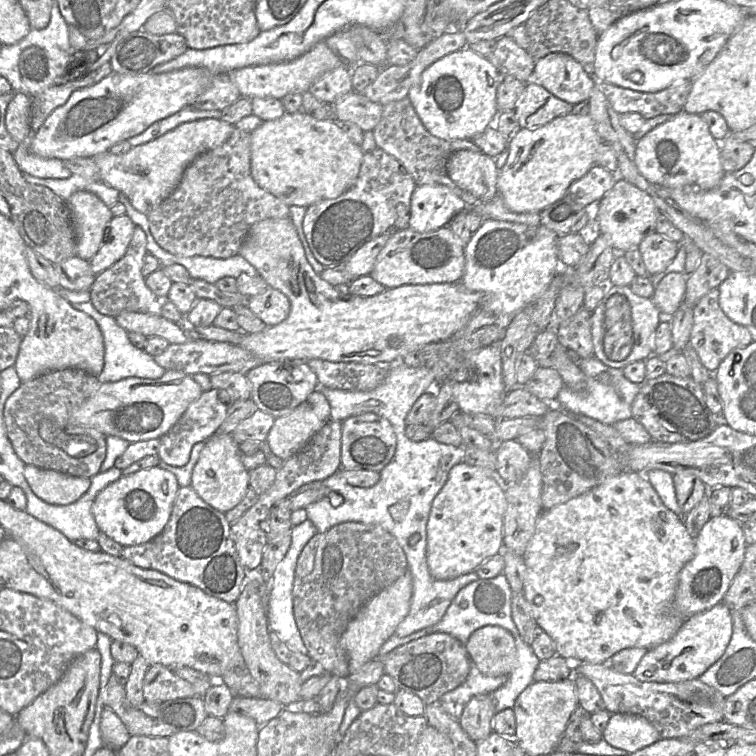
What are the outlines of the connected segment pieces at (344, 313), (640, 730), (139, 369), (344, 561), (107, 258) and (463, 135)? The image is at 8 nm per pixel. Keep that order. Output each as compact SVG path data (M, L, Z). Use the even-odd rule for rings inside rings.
M290 217L283 219L269 218L254 223L250 227L245 241L243 242L238 254L244 257L253 267L256 268L259 275L261 275L267 282L268 287L272 287L281 291L284 295L288 297L291 303L291 310L289 316L284 321L274 326L267 326L261 332L245 334L241 343L239 344L242 348L262 358L266 363L275 361L310 359L321 359L331 362L354 362L361 364L381 365L389 365L391 363L396 363L397 361L402 362L402 358L406 354L416 350L418 347L422 347L424 345L434 342L448 340L449 338L451 338L467 324L472 314L481 307L482 295L480 293L467 290L461 281L456 283L407 284L395 288L389 288L379 294L367 297L352 294L343 295L337 292L331 284L320 278L320 276L314 272L313 268L306 259L304 248Z
M614 713L602 733L603 738L613 747L634 753L659 739L656 728L643 716Z
M91 301L86 303L71 303L71 305L92 317L98 324L104 339L104 367L100 375L97 376L101 383L116 382L128 377L139 377L146 379L158 379L163 376L166 369L159 366L153 356L138 349L127 337L127 331L119 326L112 316L101 314Z
M351 521L335 525L325 532L317 532L297 559L292 588L295 622L310 659L318 661L329 674L346 677L348 657L341 647L342 634L363 605L403 576L407 569L407 558L398 541L379 525Z
M126 214L112 217L104 229L101 247L89 261L95 275L108 269L124 256L132 239L135 226Z
M466 47L428 67L412 86L408 97L430 134L444 140L471 140L493 125L498 116L496 92L503 80L502 74L488 58Z

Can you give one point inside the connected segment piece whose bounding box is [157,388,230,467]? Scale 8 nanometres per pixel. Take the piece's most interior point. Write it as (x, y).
(203, 417)

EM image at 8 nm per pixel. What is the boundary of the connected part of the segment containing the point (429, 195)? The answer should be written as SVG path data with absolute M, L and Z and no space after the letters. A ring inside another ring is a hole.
M426 184L416 186L411 196L411 209L408 227L424 233L447 226L454 216L469 207L460 197L447 186L441 184Z

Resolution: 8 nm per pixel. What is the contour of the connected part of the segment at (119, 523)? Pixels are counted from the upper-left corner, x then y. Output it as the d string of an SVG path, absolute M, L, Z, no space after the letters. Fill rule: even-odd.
M159 466L140 470L102 489L92 504L92 514L100 531L123 547L143 544L164 529L179 488L175 475Z

